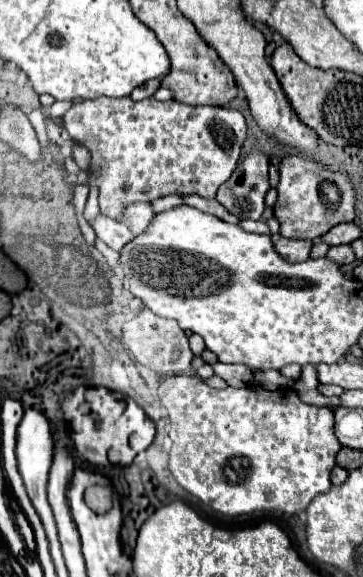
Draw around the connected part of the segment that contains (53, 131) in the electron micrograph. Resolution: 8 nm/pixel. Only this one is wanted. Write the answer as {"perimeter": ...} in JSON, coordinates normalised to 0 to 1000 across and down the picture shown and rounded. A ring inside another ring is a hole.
{"perimeter":[[[140,205],[129,208],[129,236],[135,236],[135,243],[146,243],[146,246],[157,246],[160,251],[174,251],[176,248],[201,248],[209,246],[196,241],[187,229],[174,225],[174,218],[157,218]]]}

